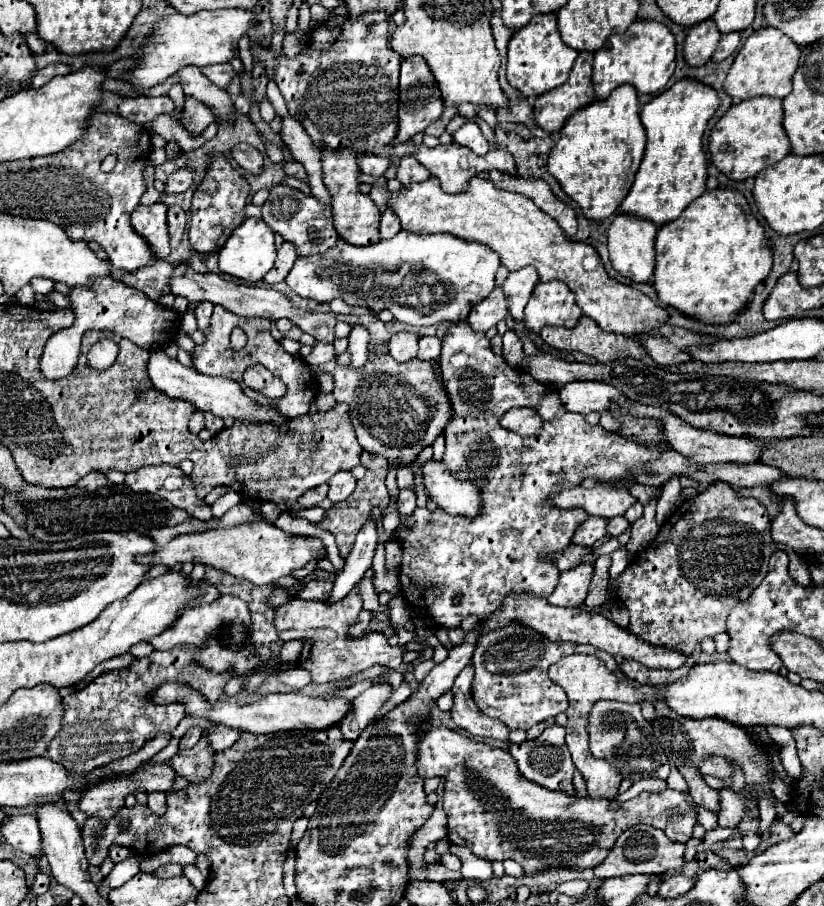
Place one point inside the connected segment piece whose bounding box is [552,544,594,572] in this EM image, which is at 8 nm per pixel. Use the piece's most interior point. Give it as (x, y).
(571, 556)

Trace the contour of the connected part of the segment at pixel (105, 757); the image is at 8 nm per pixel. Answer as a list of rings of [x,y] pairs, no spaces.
[[[182,644],[166,652],[154,650],[150,656],[134,660],[128,668],[104,672],[86,688],[64,696],[62,728],[48,744],[48,758],[62,764],[68,772],[86,774],[96,766],[138,752],[156,734],[172,734],[186,712],[182,704],[152,704],[152,692],[166,682],[190,684],[214,704],[230,680],[230,674],[214,674],[200,668],[194,660],[196,652],[198,646],[192,644]]]

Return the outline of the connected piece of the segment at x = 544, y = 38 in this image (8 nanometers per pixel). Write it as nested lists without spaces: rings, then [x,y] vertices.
[[[556,14],[534,16],[534,20],[530,20],[528,26],[514,32],[508,44],[508,66],[506,66],[508,82],[524,96],[540,96],[544,92],[550,92],[552,88],[558,88],[560,84],[564,84],[564,80],[568,80],[576,56],[578,52],[568,48],[560,40],[556,28]]]

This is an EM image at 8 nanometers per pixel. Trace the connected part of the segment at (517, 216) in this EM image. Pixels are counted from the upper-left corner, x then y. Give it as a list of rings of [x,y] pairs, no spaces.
[[[430,176],[424,182],[406,184],[396,194],[390,194],[388,208],[398,216],[404,230],[418,234],[446,232],[464,240],[478,240],[498,252],[500,262],[508,270],[534,266],[542,282],[564,282],[576,294],[576,304],[582,308],[582,312],[608,332],[624,336],[656,336],[658,326],[668,322],[664,308],[654,304],[634,286],[626,286],[610,278],[594,248],[566,238],[556,220],[536,208],[532,200],[522,194],[498,190],[490,180],[474,176],[468,180],[464,192],[448,194],[440,188],[440,180]]]

